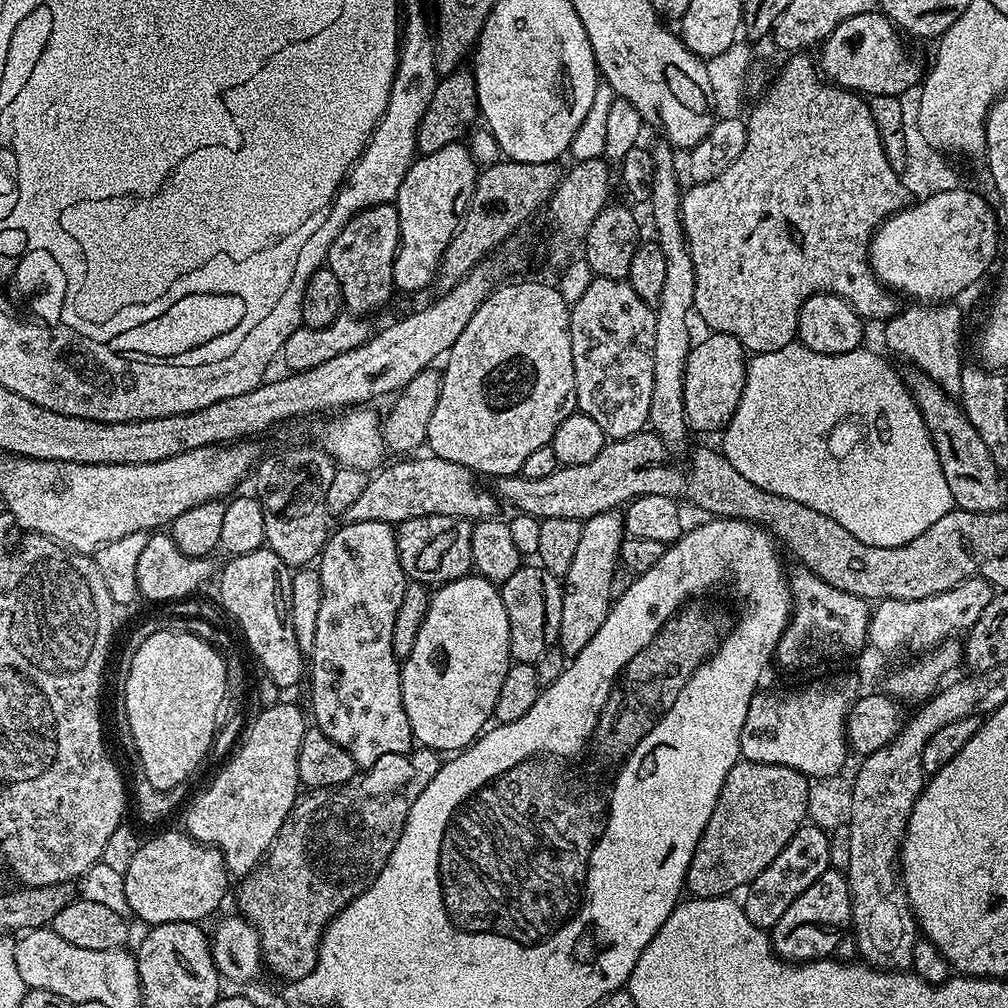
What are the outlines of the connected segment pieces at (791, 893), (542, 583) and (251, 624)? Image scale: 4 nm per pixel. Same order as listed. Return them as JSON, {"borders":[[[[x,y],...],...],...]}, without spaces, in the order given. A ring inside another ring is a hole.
{"borders":[[[[804,823],[796,831],[794,838],[786,842],[782,854],[778,854],[778,858],[774,858],[774,862],[770,862],[770,866],[766,866],[766,870],[762,870],[762,874],[758,874],[758,878],[754,878],[748,884],[743,893],[745,896],[742,896],[746,918],[750,918],[754,926],[771,930],[778,918],[782,918],[782,914],[790,910],[790,902],[794,902],[794,898],[798,898],[802,890],[814,886],[814,882],[818,882],[818,878],[822,878],[822,874],[828,871],[833,860],[829,833],[816,823]]],[[[521,566],[518,570],[514,570],[514,574],[510,574],[510,578],[506,578],[504,584],[499,585],[499,589],[502,606],[506,606],[506,618],[510,626],[508,650],[511,659],[518,664],[535,664],[536,660],[542,658],[542,654],[546,654],[546,650],[553,647],[560,638],[562,598],[564,597],[561,581],[554,574],[547,572],[545,568]]],[[[267,547],[254,550],[250,554],[231,557],[227,561],[229,564],[224,569],[219,569],[218,580],[220,576],[220,596],[219,603],[223,611],[229,617],[236,619],[236,624],[240,627],[240,632],[244,635],[244,640],[248,643],[250,651],[256,655],[256,660],[265,668],[267,679],[273,680],[282,690],[292,688],[300,680],[300,671],[305,671],[306,656],[296,647],[294,638],[294,622],[290,618],[290,582],[292,581],[292,572],[287,564],[278,558]]]]}

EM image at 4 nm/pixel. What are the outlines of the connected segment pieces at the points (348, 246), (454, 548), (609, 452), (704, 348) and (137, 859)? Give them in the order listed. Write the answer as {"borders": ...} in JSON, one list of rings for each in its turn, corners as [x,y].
{"borders":[[[[395,203],[379,204],[362,210],[334,238],[328,251],[326,267],[338,277],[342,285],[345,309],[352,314],[376,312],[396,288],[394,262],[400,248],[400,223]]],[[[430,514],[402,522],[396,528],[396,549],[405,577],[427,586],[439,586],[469,575],[473,571],[471,537],[472,524],[458,516]]],[[[645,430],[635,436],[627,436],[625,440],[605,443],[598,458],[586,462],[586,466],[557,466],[554,474],[533,480],[519,474],[499,477],[495,481],[494,492],[503,503],[505,500],[513,504],[517,513],[540,520],[574,518],[583,522],[599,512],[619,509],[637,496],[662,494],[680,498],[684,492],[684,476],[678,469],[664,464],[664,456],[666,449],[660,437],[651,430]]],[[[712,332],[692,345],[684,367],[684,413],[693,433],[719,433],[730,422],[744,389],[746,350],[725,332]]],[[[187,831],[164,832],[153,840],[148,840],[132,856],[128,868],[123,869],[126,882],[126,896],[131,913],[141,916],[145,925],[166,922],[204,922],[204,919],[224,900],[230,873],[224,865],[224,856],[216,848],[200,843]]]]}

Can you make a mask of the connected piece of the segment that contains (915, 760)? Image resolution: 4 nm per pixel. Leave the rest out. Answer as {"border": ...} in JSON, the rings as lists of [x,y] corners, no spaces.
{"border":[[[968,674],[965,680],[956,680],[952,685],[941,687],[939,691],[928,697],[919,705],[920,708],[912,717],[907,717],[907,720],[901,725],[900,733],[895,736],[886,746],[882,746],[882,750],[874,750],[869,756],[863,757],[859,762],[860,769],[854,772],[855,780],[853,782],[853,794],[852,794],[852,812],[848,817],[846,824],[847,830],[850,834],[850,850],[846,853],[846,860],[848,860],[848,868],[846,867],[846,875],[848,877],[848,885],[850,886],[850,894],[852,895],[852,927],[851,931],[854,933],[854,939],[856,942],[856,950],[859,959],[863,963],[873,967],[879,968],[882,972],[898,972],[901,970],[908,970],[912,967],[912,955],[914,954],[914,946],[918,939],[918,925],[916,922],[916,915],[912,912],[912,907],[908,901],[908,895],[904,889],[904,881],[902,879],[901,869],[898,867],[900,863],[900,846],[904,842],[904,831],[908,828],[908,819],[912,813],[912,807],[914,802],[920,796],[920,792],[923,790],[926,783],[926,773],[922,766],[922,750],[926,750],[926,742],[930,738],[934,738],[934,734],[938,734],[938,730],[942,730],[942,726],[950,726],[950,722],[954,722],[958,718],[966,718],[973,715],[976,712],[978,706],[978,700],[984,698],[986,694],[986,682],[978,679],[975,674]]]}

